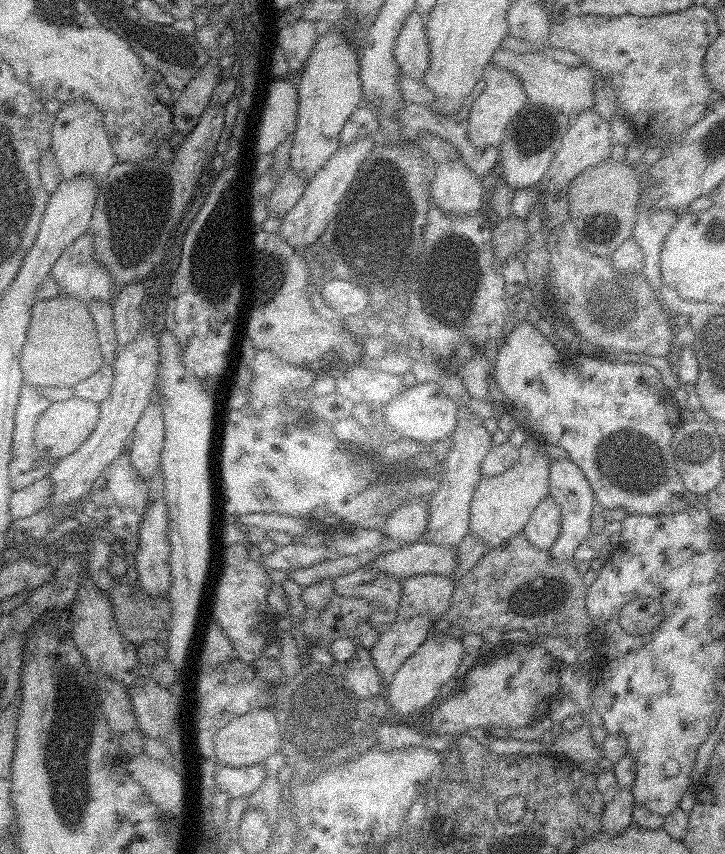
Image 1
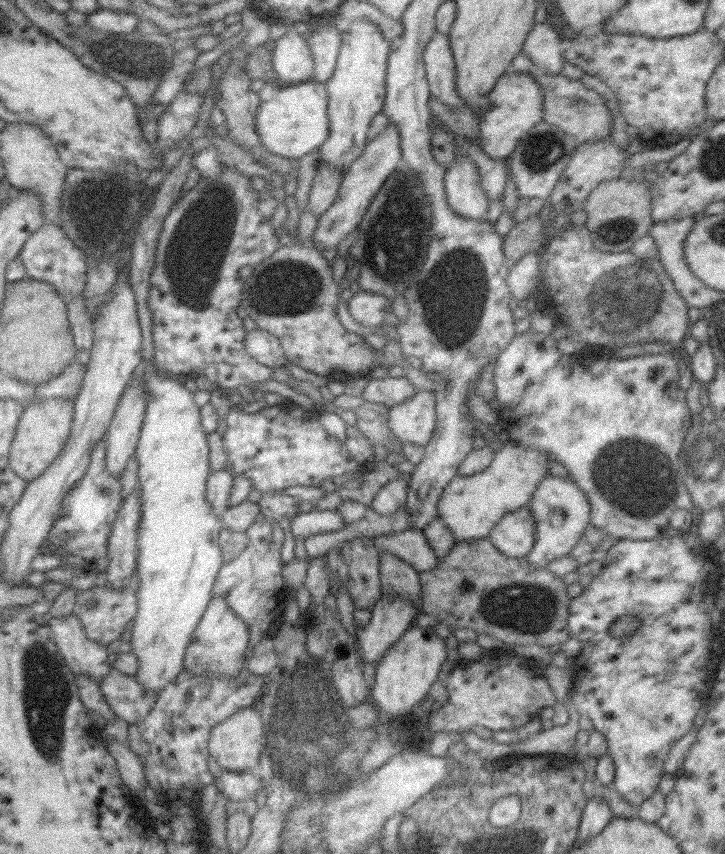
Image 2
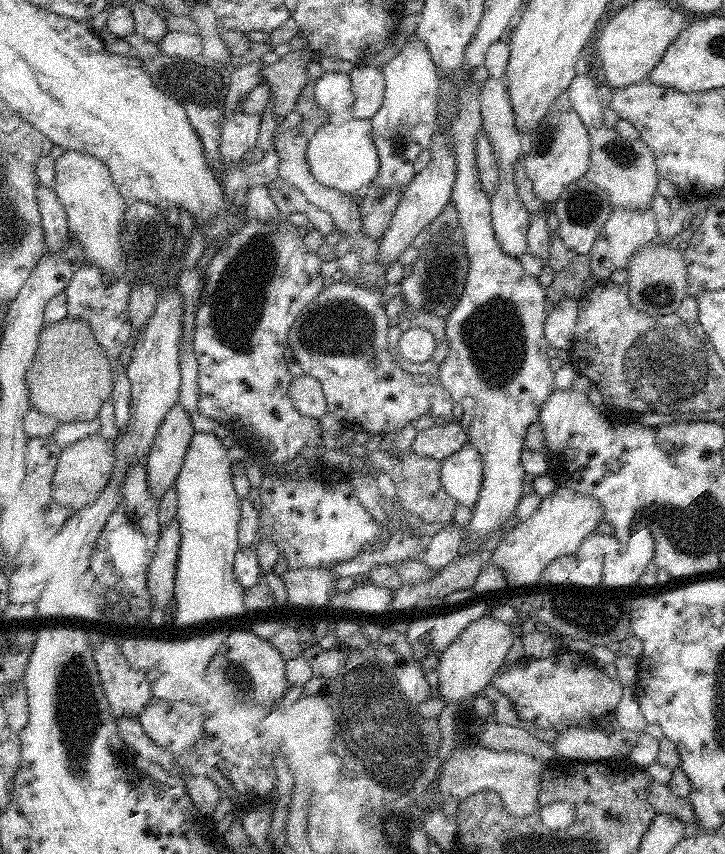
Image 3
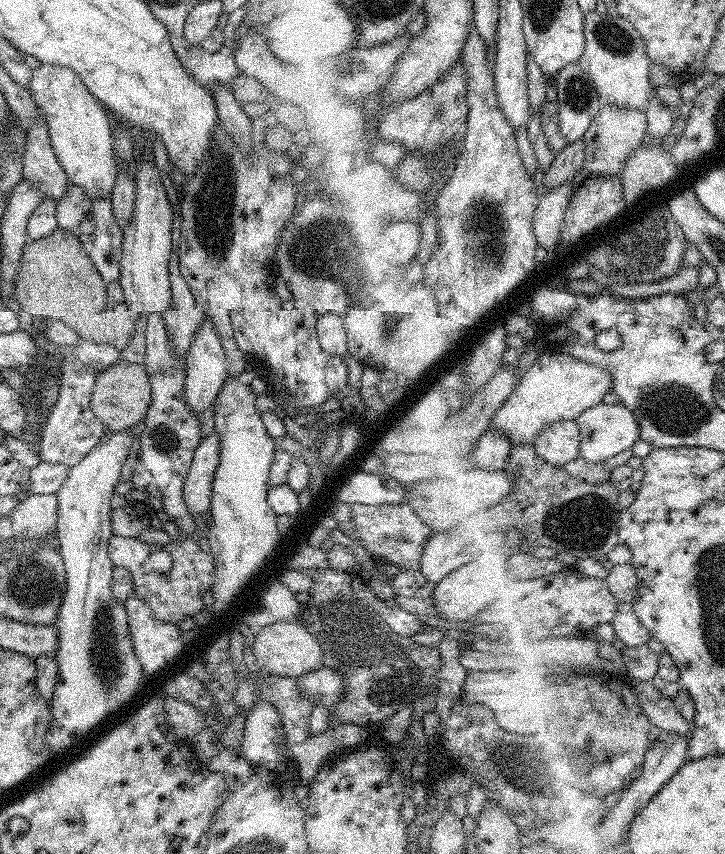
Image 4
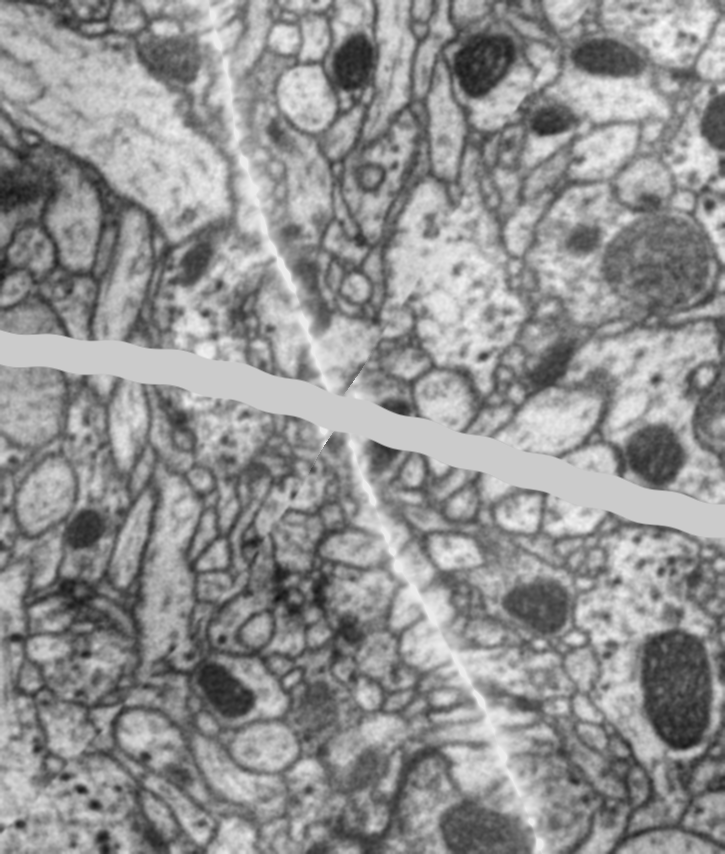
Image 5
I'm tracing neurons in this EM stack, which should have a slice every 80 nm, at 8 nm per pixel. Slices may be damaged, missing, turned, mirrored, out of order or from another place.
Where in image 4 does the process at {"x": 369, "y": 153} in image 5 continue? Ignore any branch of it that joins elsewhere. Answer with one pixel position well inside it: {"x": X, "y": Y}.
{"x": 429, "y": 122}

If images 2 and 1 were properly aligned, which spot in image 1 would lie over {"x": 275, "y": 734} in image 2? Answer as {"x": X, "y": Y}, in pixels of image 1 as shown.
{"x": 295, "y": 725}

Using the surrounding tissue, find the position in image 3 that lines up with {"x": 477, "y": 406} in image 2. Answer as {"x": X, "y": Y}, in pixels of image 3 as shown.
{"x": 521, "y": 453}

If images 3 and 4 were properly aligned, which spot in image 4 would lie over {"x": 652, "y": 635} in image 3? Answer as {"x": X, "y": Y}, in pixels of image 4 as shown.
{"x": 640, "y": 541}

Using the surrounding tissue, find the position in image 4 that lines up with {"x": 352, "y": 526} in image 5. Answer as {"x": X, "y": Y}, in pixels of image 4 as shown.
{"x": 372, "y": 468}

